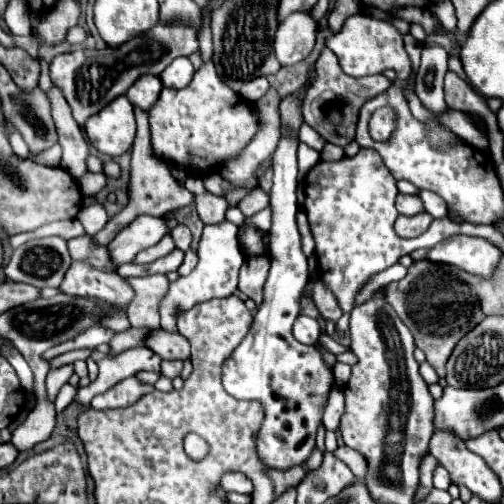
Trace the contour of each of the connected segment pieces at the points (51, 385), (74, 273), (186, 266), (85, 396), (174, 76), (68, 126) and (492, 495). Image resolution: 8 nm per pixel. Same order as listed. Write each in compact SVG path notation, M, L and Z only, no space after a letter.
M62 366L62 368L56 368L56 370L50 370L50 372L48 372L46 392L48 392L48 400L50 400L50 402L56 400L56 394L58 394L60 388L68 382L70 376L72 376L72 366Z
M72 262L58 290L82 298L98 298L120 308L126 308L134 298L134 290L124 278L96 270L88 262Z
M188 250L188 252L186 252L186 258L184 258L184 262L182 262L182 266L178 268L178 274L180 274L180 276L188 276L188 274L196 268L196 264L198 264L196 252L194 252L194 250Z
M144 346L128 348L120 354L106 356L100 360L98 378L90 386L80 388L76 400L90 404L90 400L96 394L110 390L114 384L118 384L124 378L136 376L138 372L160 372L160 362L162 362L162 358L158 354L152 354L152 350L148 350Z
M176 58L166 70L164 74L160 74L160 80L164 86L168 88L184 88L190 84L194 76L194 66L188 58Z
M52 88L48 92L48 98L52 102L52 118L56 122L58 142L62 146L60 166L68 170L74 180L80 180L88 172L88 166L86 166L86 158L90 156L88 140L84 138L82 130L72 118L72 112L68 110L68 104L64 102L64 96L60 94L60 90Z
M434 430L430 438L430 454L440 460L440 464L450 472L452 484L464 484L472 494L480 494L486 502L498 502L502 494L500 480L482 458L472 454L464 440L448 430Z

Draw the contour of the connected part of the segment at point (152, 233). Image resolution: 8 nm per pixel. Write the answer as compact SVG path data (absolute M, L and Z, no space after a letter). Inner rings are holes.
M142 214L140 218L136 218L132 224L128 224L108 246L112 260L116 264L124 264L124 262L132 262L132 258L158 244L166 234L170 232L170 228L166 226L164 218L154 218L148 214Z

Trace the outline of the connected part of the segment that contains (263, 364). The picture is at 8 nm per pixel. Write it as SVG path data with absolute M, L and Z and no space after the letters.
M280 138L278 148L274 152L274 186L270 192L270 206L272 206L272 230L270 230L270 260L272 268L268 274L268 280L264 284L264 302L258 306L258 312L254 314L254 322L246 334L246 338L240 342L240 346L232 352L232 356L222 366L222 386L224 390L234 396L236 400L258 400L264 410L264 420L256 436L256 454L258 460L266 468L274 470L288 470L294 466L304 464L316 446L316 434L318 426L322 424L322 414L328 404L328 396L332 390L332 370L326 366L320 350L316 346L300 344L292 336L292 324L300 316L300 298L304 294L304 286L310 280L308 270L308 258L302 252L300 232L296 226L296 176L298 176L298 164L296 164L296 138Z

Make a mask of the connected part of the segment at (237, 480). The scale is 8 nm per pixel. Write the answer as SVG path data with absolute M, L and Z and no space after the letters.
M226 472L220 480L222 488L226 492L238 492L238 494L252 494L252 482L248 476L240 472Z

